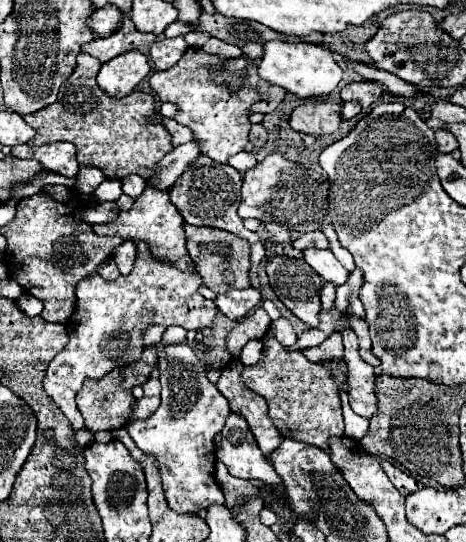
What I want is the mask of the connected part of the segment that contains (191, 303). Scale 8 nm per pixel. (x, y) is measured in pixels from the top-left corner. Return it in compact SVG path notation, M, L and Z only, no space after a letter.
M135 241L137 257L129 275L119 275L113 281L93 273L77 283L77 307L67 321L69 343L49 363L45 375L47 395L61 407L73 429L81 429L83 417L75 405L75 395L87 377L101 379L113 367L135 361L143 351L141 331L147 325L181 325L185 329L205 329L215 325L217 305L199 293L203 285L199 273L185 273L177 265L153 261L145 241Z

